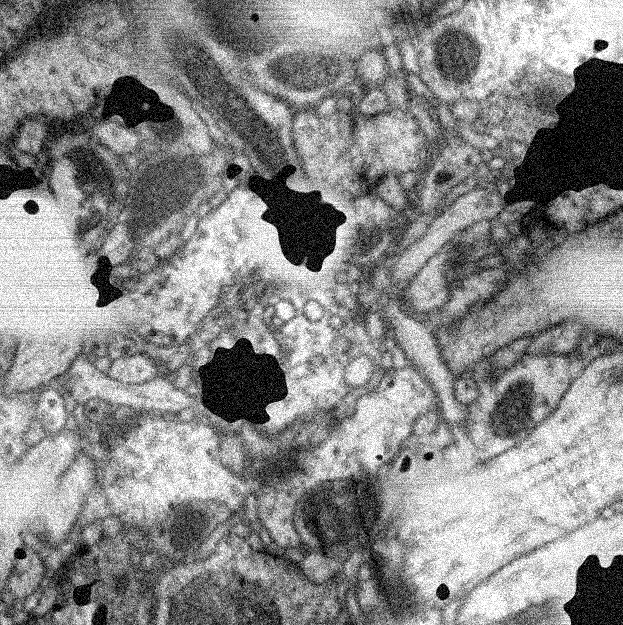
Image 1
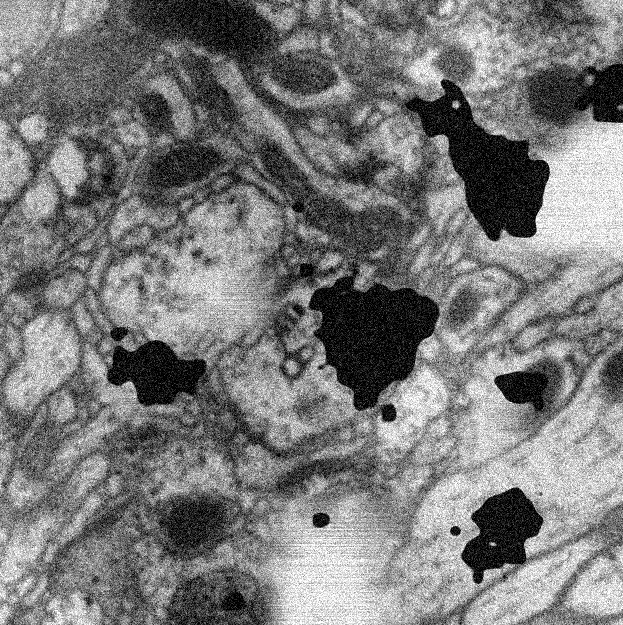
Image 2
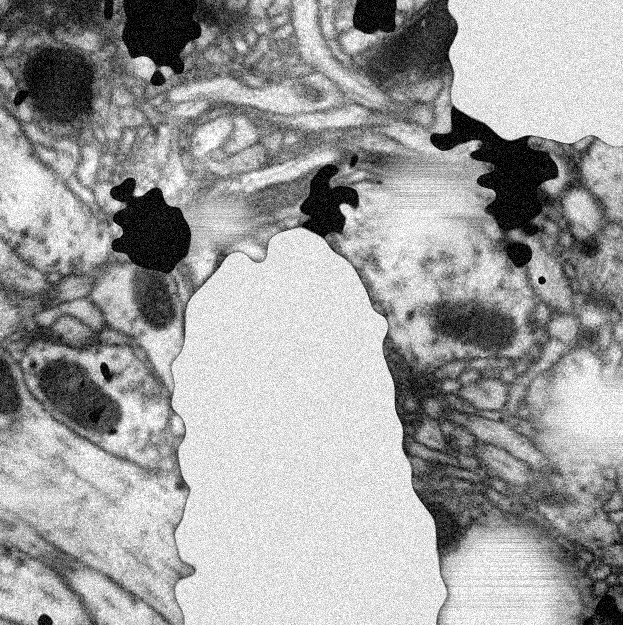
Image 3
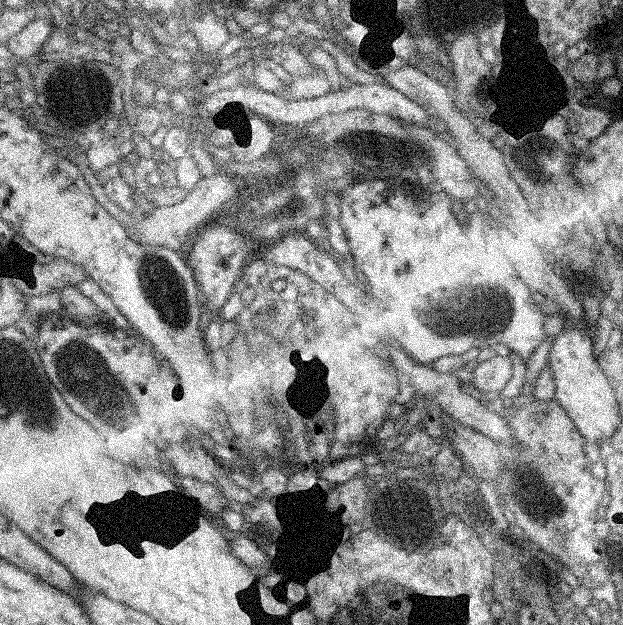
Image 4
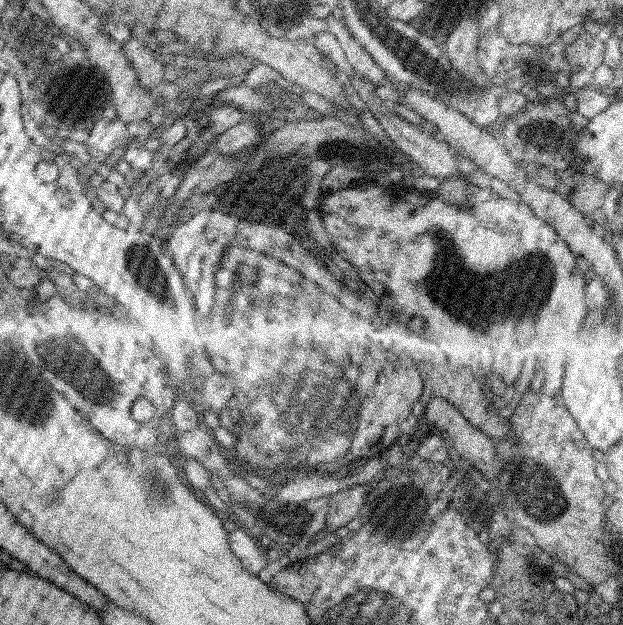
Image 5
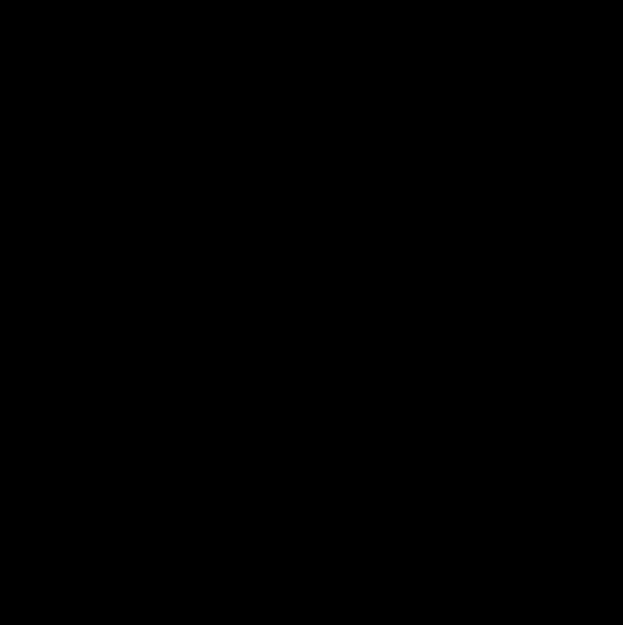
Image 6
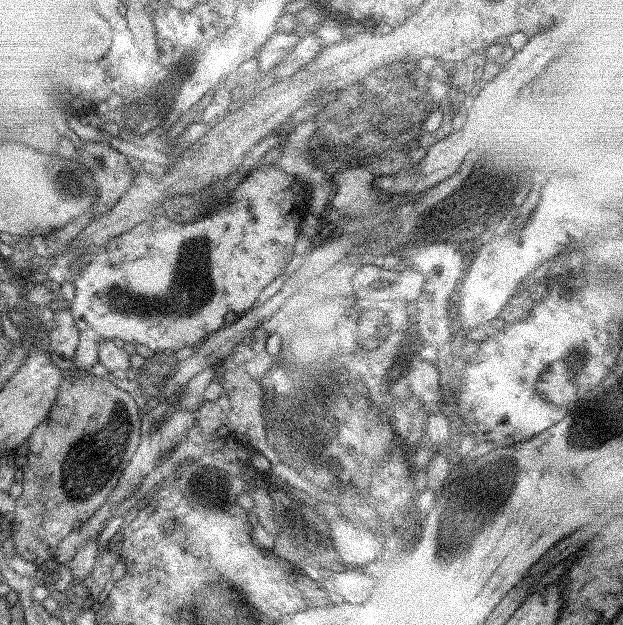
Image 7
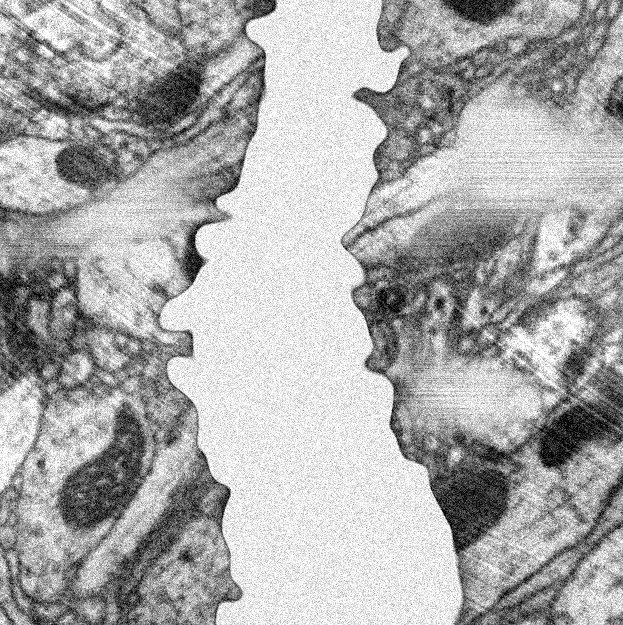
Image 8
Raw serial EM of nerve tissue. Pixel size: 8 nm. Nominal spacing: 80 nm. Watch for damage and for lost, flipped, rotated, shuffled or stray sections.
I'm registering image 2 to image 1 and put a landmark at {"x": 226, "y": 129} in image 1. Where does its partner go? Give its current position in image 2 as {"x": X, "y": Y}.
{"x": 220, "y": 127}

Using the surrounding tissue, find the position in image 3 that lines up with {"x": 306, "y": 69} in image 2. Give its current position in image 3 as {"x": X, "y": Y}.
{"x": 314, "y": 87}

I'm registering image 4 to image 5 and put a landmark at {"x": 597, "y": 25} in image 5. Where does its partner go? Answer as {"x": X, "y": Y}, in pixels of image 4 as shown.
{"x": 602, "y": 40}

